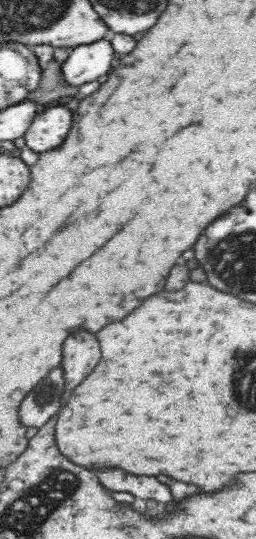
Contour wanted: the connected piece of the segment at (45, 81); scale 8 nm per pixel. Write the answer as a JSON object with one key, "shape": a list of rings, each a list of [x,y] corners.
{"shape":[[[51,59],[42,67],[42,80],[39,88],[29,92],[25,99],[33,99],[39,104],[48,102],[54,104],[63,96],[73,98],[78,92],[77,86],[71,86],[62,79],[61,65],[55,59]]]}

